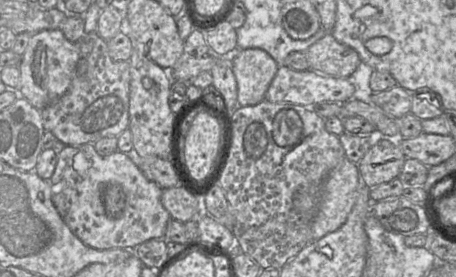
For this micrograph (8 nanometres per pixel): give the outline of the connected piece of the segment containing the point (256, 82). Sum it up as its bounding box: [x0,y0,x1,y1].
[230,48,279,107]

